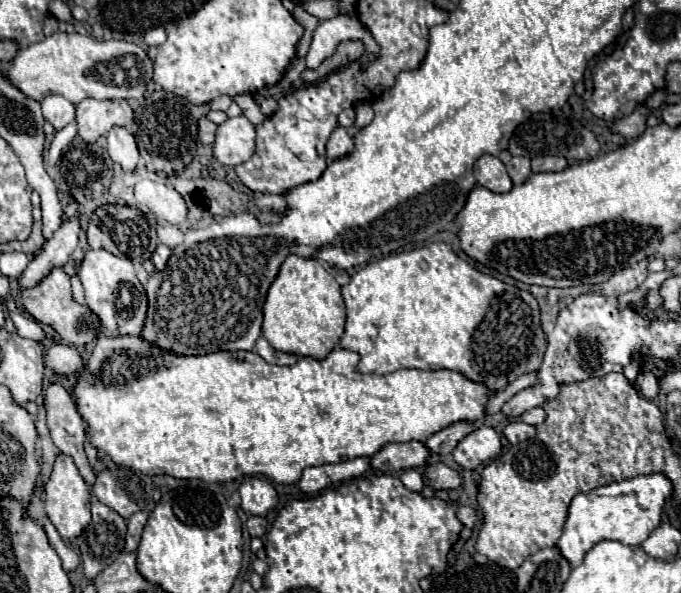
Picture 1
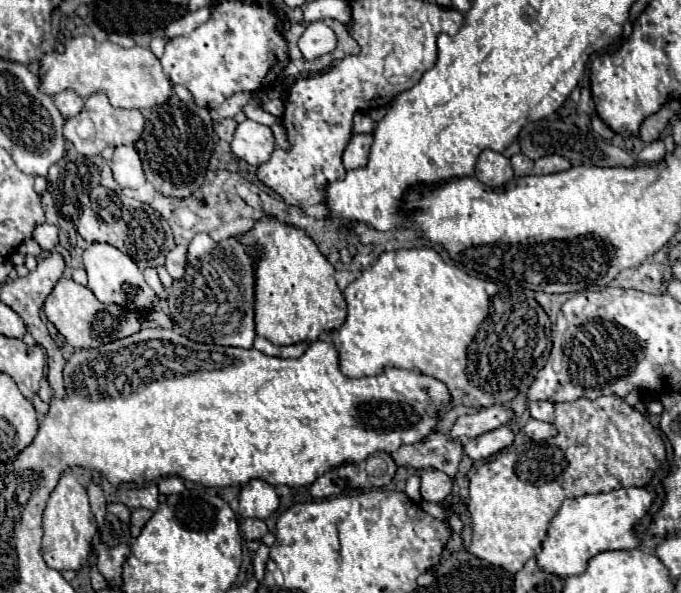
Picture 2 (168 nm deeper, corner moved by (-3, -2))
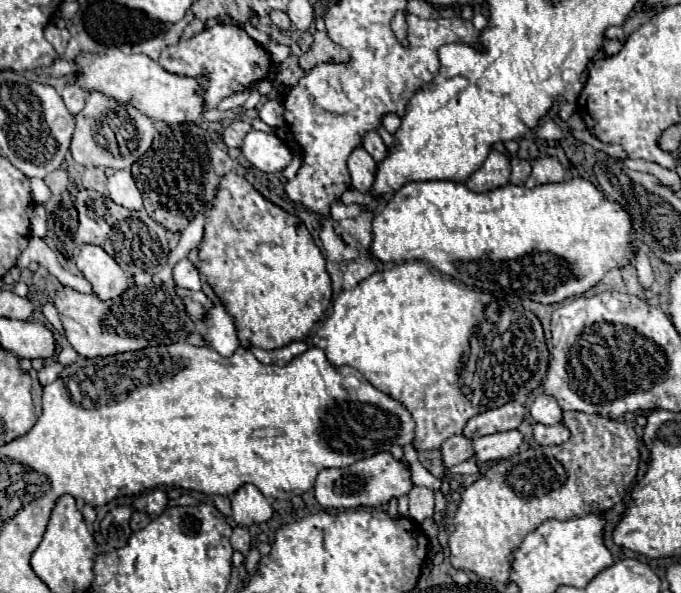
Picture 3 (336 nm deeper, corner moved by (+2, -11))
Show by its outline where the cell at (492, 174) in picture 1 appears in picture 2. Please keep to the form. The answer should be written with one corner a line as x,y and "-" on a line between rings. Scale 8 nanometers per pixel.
483,150
477,166
475,166
475,178
491,188
499,188
513,180
513,168
509,158
495,150

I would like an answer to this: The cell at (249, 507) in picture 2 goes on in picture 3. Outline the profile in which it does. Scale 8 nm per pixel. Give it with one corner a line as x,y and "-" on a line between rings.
244,485
236,491
232,499
234,521
240,525
264,523
272,517
272,507
256,485

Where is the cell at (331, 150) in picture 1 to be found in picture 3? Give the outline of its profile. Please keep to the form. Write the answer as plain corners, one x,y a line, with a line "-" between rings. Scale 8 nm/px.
356,147
348,157
348,173
350,173
354,189
368,191
374,183
376,163
362,147

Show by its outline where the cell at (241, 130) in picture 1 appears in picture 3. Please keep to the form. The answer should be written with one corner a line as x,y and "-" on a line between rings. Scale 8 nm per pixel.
250,131
244,137
240,151
254,169
260,169
264,173
278,173
292,159
286,143
276,135
264,131

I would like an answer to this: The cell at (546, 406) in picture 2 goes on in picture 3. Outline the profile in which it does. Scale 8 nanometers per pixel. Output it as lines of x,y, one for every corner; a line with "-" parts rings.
540,395
530,407
530,417
534,423
556,425
562,421
562,409
558,407
556,399
552,399
550,395

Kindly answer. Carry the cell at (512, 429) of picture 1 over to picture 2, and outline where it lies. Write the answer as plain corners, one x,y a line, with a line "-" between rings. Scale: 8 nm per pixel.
529,420
523,428
523,432
533,438
533,440
547,440
551,438
553,434
557,434
557,428
551,424
551,422
541,422
541,420

